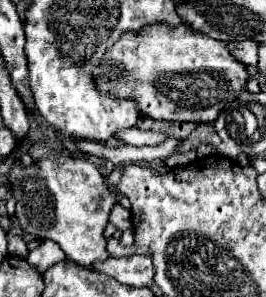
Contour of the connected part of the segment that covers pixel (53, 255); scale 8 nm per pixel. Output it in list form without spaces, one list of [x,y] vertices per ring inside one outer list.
[[[42,240],[42,244],[40,244],[40,248],[36,248],[36,250],[32,250],[30,254],[28,254],[28,258],[26,260],[30,260],[30,264],[34,264],[40,272],[46,272],[50,266],[54,266],[56,262],[62,262],[62,260],[66,260],[66,256],[64,256],[64,252],[62,252],[62,248],[54,242],[54,240]]]

